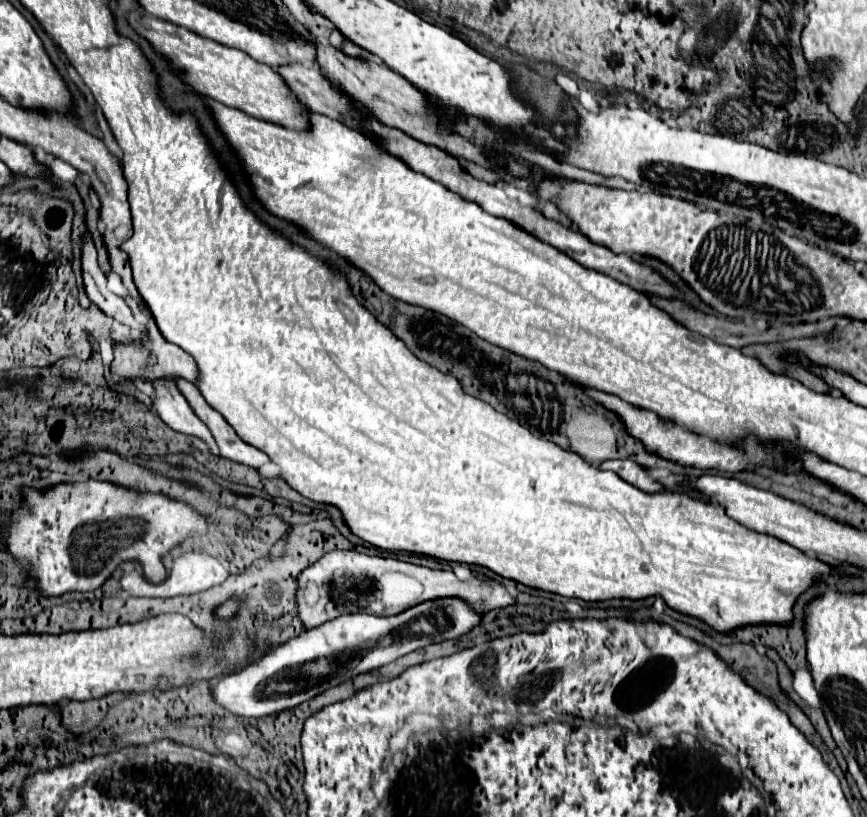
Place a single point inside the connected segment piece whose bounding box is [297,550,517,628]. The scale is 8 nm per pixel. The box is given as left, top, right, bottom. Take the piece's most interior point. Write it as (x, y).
(347, 582)

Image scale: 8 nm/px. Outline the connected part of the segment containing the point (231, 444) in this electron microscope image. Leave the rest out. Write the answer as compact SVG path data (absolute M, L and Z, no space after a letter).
M177 384L177 388L187 398L191 408L199 416L199 420L205 422L205 426L213 434L223 458L243 464L247 468L255 468L255 470L261 470L261 466L269 462L269 458L263 452L259 452L257 448L251 448L247 442L239 440L235 430L223 418L217 416L217 412L203 400L203 396L197 388L191 388L191 384Z

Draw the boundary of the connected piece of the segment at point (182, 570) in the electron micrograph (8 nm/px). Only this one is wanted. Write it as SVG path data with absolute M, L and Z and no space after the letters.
M189 552L189 554L181 554L177 558L173 558L173 566L171 572L167 576L165 582L161 584L151 584L151 582L129 582L129 580L141 580L145 578L141 572L127 572L121 576L121 590L125 590L131 596L179 596L179 594L197 594L203 592L207 588L213 588L221 582L225 582L229 576L229 572L221 566L221 562L209 554L203 552Z

